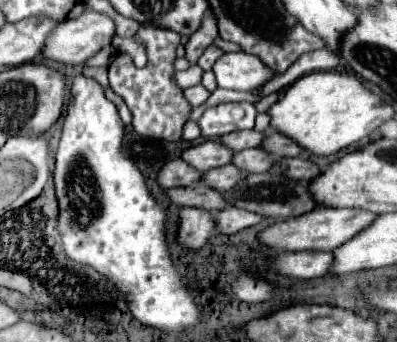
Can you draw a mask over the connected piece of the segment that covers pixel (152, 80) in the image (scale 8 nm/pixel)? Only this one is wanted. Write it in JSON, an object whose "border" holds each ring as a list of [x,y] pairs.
{"border":[[[142,28],[138,36],[144,40],[148,48],[148,64],[144,68],[136,68],[128,56],[118,54],[112,66],[108,68],[110,88],[128,104],[136,134],[176,142],[182,138],[182,126],[186,124],[186,114],[190,112],[190,104],[184,100],[182,90],[172,84],[172,62],[176,58],[174,50],[180,42],[180,34],[168,28]]]}

